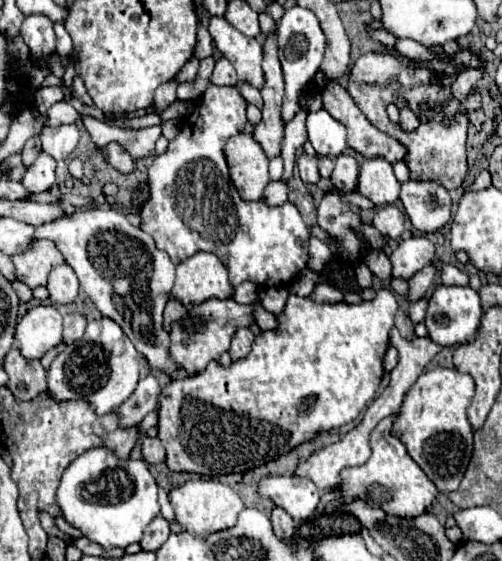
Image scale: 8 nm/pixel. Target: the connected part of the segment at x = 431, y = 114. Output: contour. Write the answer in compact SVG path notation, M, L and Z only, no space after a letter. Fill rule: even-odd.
M365 53L351 69L347 91L361 113L379 131L395 137L407 149L407 157L403 161L409 167L411 179L435 179L447 189L457 189L467 175L469 117L461 109L461 99L453 95L451 85L441 85L437 81L441 75L443 73L437 69L405 65L397 53ZM391 103L395 103L399 111L409 107L417 117L425 107L429 121L419 121L417 129L405 131L401 123L393 123L389 119L387 107Z

